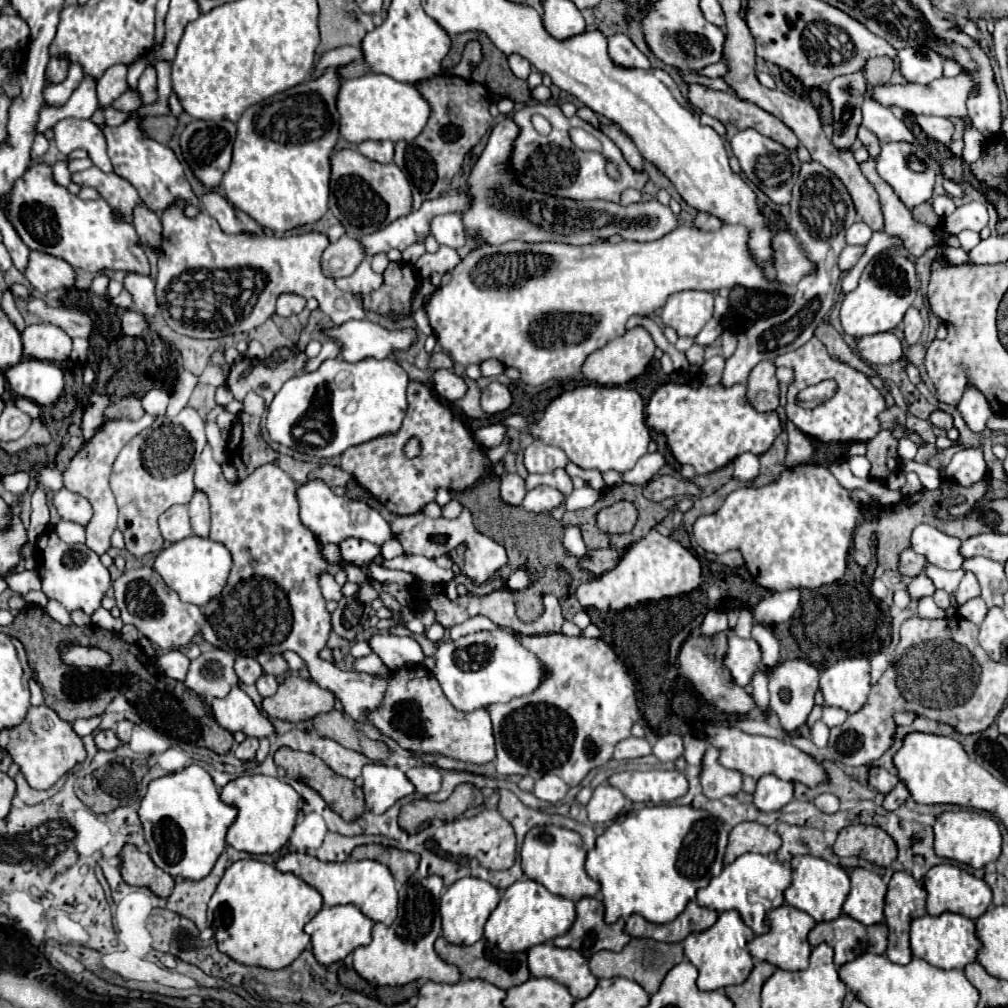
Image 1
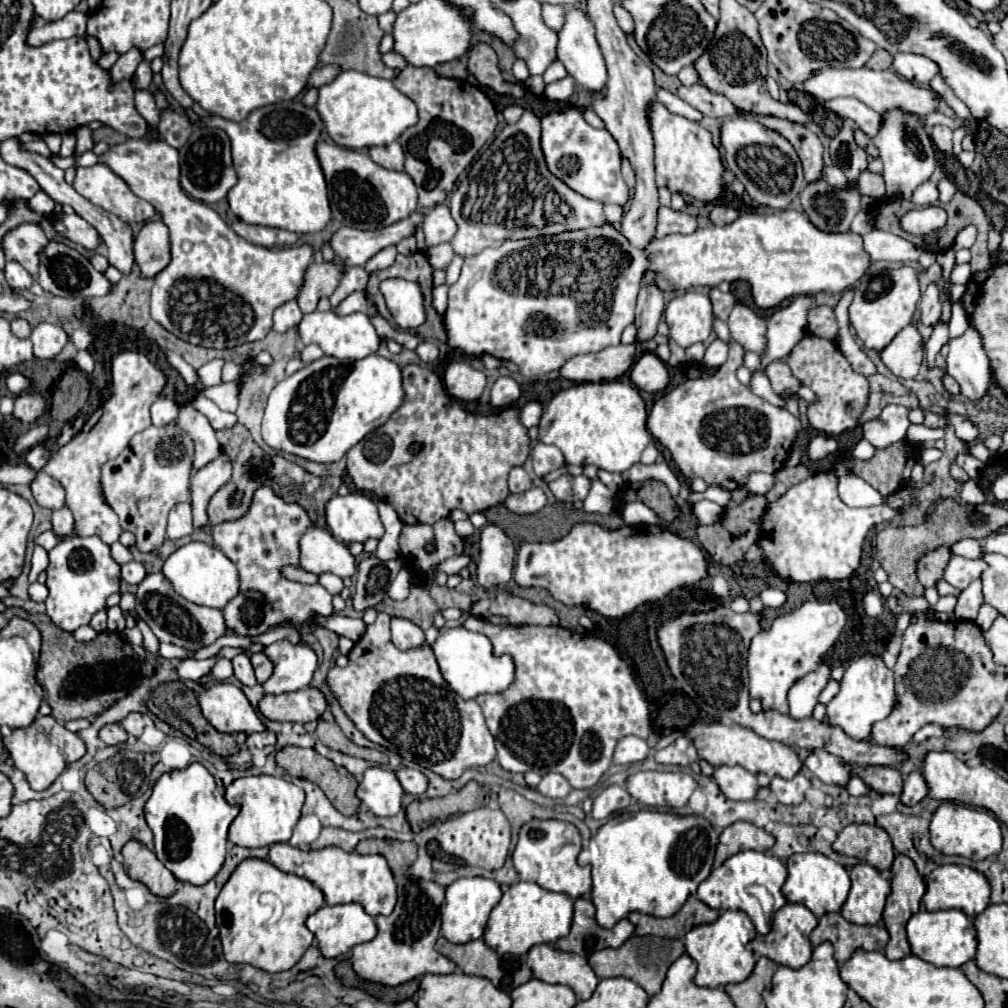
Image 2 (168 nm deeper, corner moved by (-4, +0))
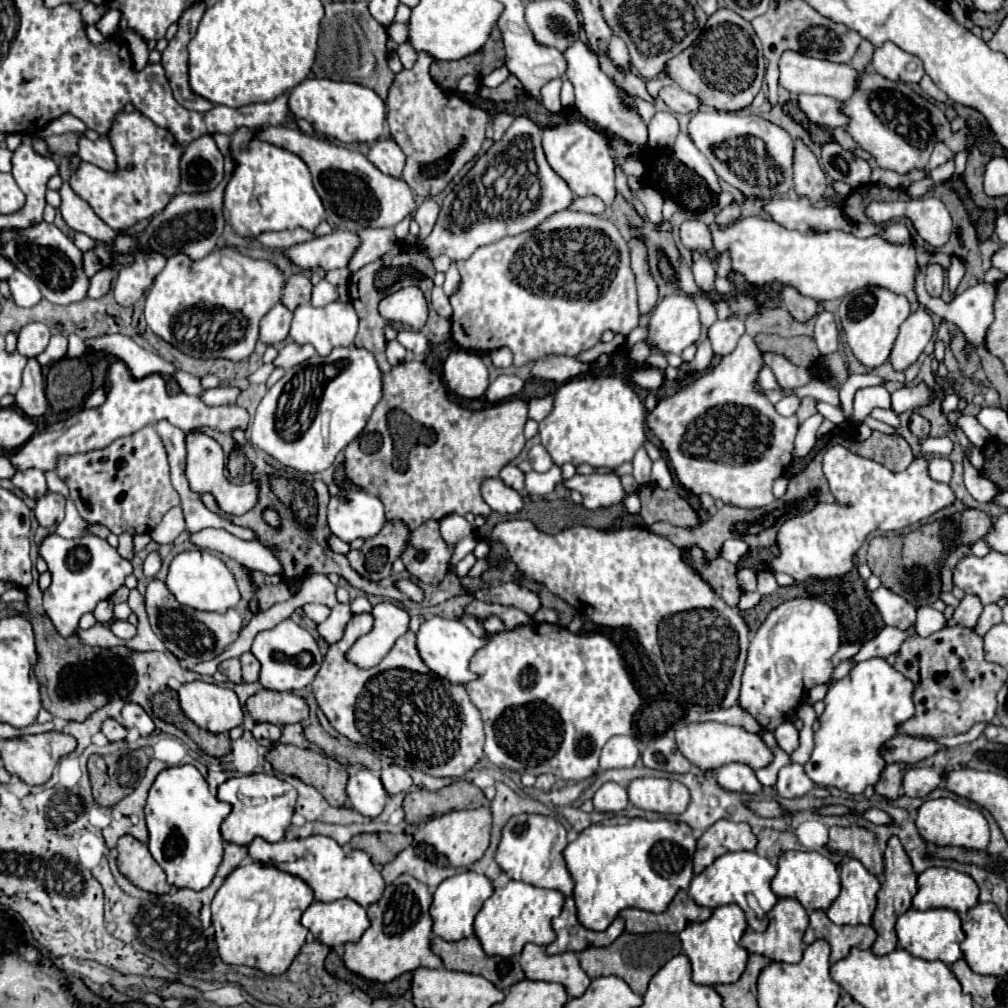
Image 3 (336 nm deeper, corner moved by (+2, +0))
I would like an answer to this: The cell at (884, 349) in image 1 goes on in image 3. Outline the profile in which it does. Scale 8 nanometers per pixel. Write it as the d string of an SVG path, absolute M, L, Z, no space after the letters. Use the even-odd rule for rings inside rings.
M917 309L903 321L899 329L899 335L889 355L889 363L893 365L893 369L905 371L909 365L913 365L931 337L933 337L933 321L927 315L927 311Z

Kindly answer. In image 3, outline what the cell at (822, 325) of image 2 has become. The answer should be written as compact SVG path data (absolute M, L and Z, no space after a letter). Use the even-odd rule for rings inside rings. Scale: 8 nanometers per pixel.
M783 287L783 307L791 313L795 321L809 321L811 317L817 315L817 301L799 295L793 287Z

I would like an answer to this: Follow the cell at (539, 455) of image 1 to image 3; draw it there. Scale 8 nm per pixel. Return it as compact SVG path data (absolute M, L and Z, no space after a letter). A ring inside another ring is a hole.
M533 445L533 447L529 449L527 461L531 463L533 471L549 471L549 469L553 467L553 459L551 459L551 455L543 449L543 445Z

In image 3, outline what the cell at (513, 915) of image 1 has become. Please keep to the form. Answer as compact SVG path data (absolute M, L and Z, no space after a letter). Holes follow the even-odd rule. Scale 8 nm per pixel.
M509 881L505 887L493 891L483 909L475 917L475 937L479 937L487 955L511 957L519 955L525 943L549 945L555 941L551 921L561 913L565 897L559 891L533 887L523 881Z

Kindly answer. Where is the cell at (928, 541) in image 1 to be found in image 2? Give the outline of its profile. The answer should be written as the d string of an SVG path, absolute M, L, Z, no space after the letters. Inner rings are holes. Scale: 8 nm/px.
M961 539L959 543L955 543L951 547L953 555L961 555L967 559L983 559L985 551L981 549L981 541L973 541L973 539Z

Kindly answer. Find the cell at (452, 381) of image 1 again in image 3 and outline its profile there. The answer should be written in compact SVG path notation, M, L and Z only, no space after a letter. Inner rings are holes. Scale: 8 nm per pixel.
M453 351L445 359L443 377L455 395L467 399L481 397L489 385L487 367L473 351Z

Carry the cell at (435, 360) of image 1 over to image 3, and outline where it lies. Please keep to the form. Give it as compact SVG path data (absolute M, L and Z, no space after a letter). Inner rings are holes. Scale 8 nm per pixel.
M401 331L397 335L397 341L407 349L407 351L413 351L415 355L421 355L427 351L427 339L423 333L419 331Z

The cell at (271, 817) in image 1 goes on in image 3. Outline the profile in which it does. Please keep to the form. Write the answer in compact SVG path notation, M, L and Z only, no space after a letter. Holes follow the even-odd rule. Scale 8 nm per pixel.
M265 773L229 779L223 785L219 785L217 797L221 801L231 803L233 807L233 811L221 825L221 835L225 841L235 845L249 845L255 837L263 837L269 843L281 841L291 825L291 817L297 801L297 793L287 781Z

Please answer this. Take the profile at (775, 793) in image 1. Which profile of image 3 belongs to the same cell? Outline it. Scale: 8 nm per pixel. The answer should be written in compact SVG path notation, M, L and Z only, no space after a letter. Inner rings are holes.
M791 763L787 767L783 767L779 771L777 777L777 795L785 797L785 799L795 799L795 797L803 797L807 795L811 789L815 787L815 783L803 773L803 765Z

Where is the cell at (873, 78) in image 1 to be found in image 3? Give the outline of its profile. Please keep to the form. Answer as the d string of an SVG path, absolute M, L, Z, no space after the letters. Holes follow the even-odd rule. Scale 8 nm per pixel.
M863 41L849 65L859 71L867 71L867 67L871 65L871 59L873 59L873 51L875 51L875 47L869 41Z

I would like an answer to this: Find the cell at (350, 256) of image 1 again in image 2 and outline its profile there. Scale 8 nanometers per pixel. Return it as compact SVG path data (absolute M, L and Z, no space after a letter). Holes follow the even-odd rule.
M311 263L303 275L303 283L297 295L297 303L303 313L311 313L317 309L317 301L321 297L329 297L337 283L343 277L343 265L335 263Z

